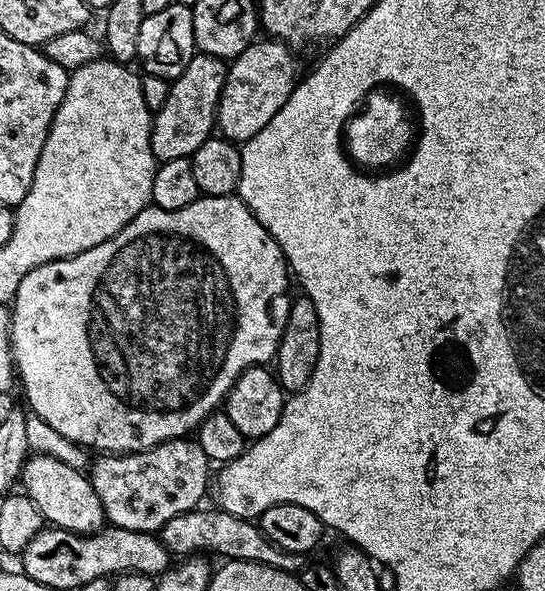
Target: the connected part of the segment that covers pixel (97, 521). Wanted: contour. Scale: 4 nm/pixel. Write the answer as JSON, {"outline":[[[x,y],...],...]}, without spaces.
{"outline":[[[32,453],[23,465],[21,486],[41,512],[44,523],[78,534],[94,534],[96,530],[104,529],[101,496],[97,496],[90,477],[84,471],[69,468],[69,464],[61,464],[61,460],[53,456]]]}

